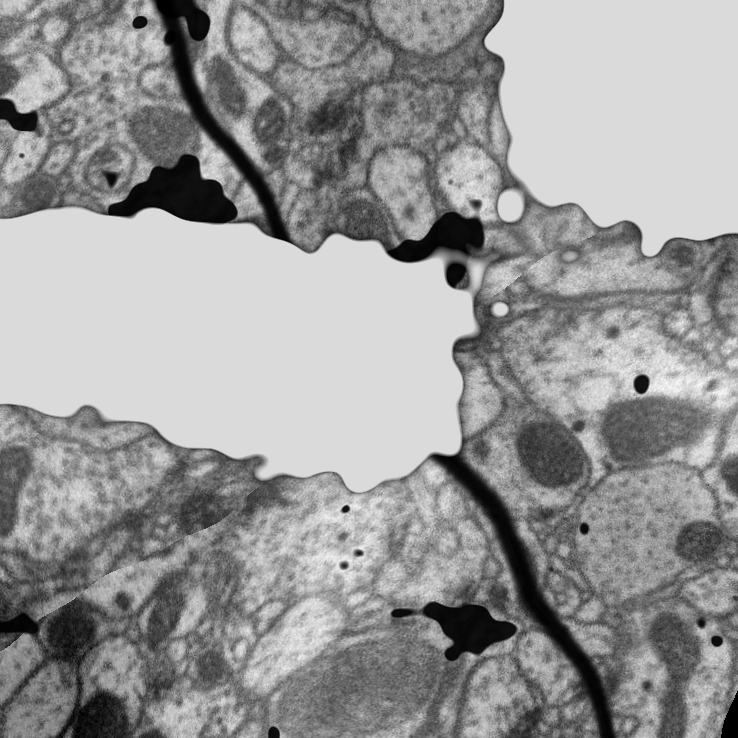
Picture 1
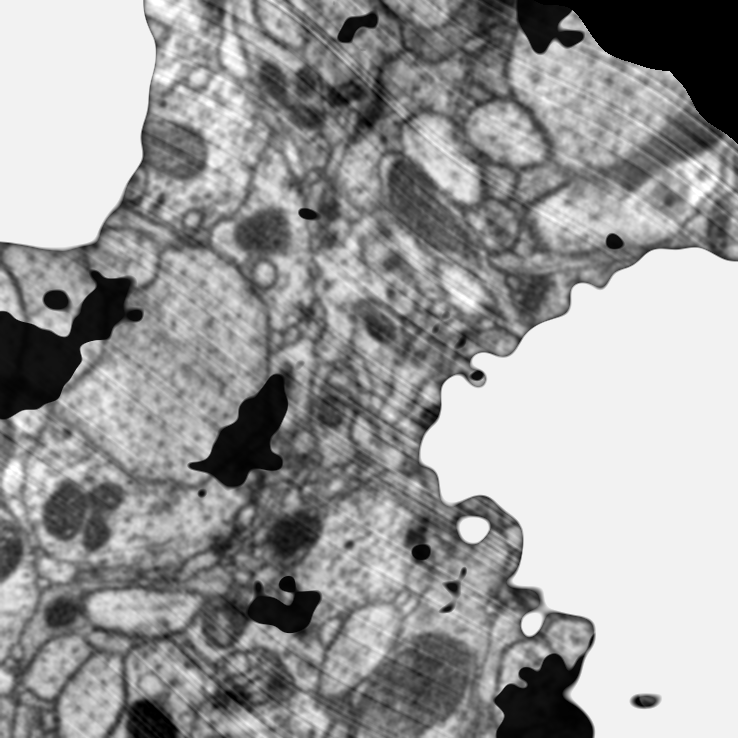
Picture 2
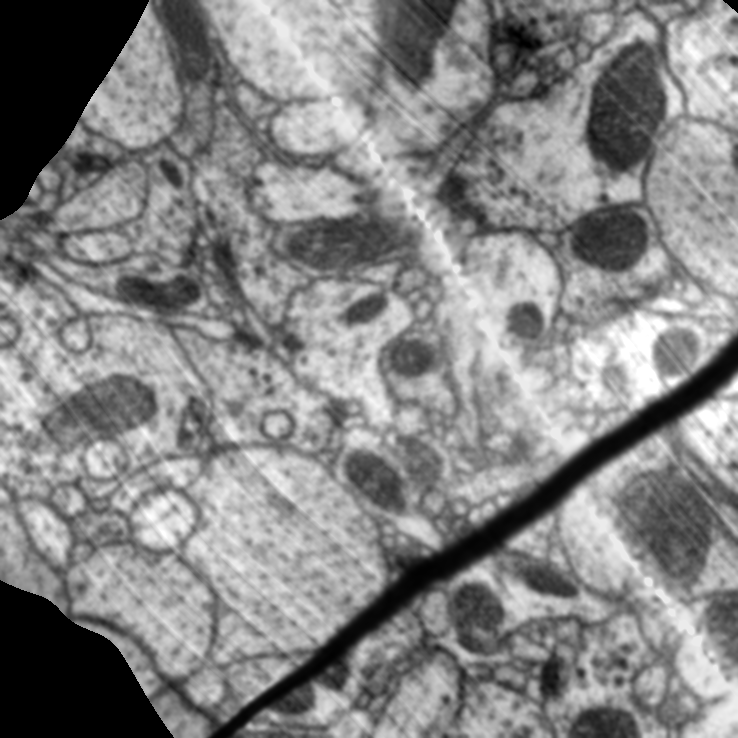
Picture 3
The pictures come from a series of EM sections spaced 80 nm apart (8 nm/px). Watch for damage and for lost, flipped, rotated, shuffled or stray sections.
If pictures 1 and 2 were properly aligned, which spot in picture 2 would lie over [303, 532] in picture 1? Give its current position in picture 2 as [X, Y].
[343, 560]

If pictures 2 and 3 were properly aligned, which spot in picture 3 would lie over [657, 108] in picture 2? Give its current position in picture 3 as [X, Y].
[366, 9]

